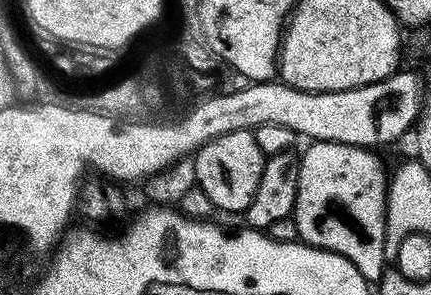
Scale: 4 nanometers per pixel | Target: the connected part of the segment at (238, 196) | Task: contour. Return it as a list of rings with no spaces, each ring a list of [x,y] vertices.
[[[240,129],[211,139],[197,150],[192,160],[195,163],[196,185],[206,192],[214,210],[241,215],[249,208],[251,199],[255,199],[255,187],[259,187],[267,158],[259,143],[255,143],[253,130]]]

